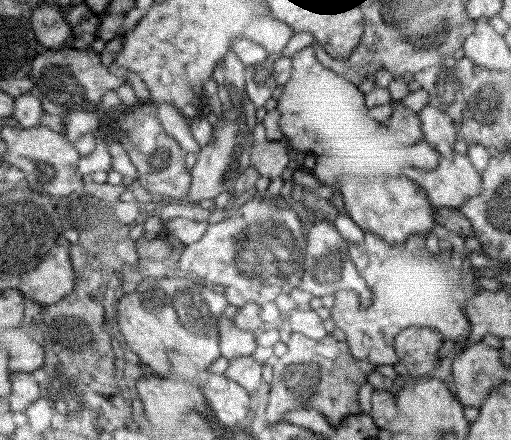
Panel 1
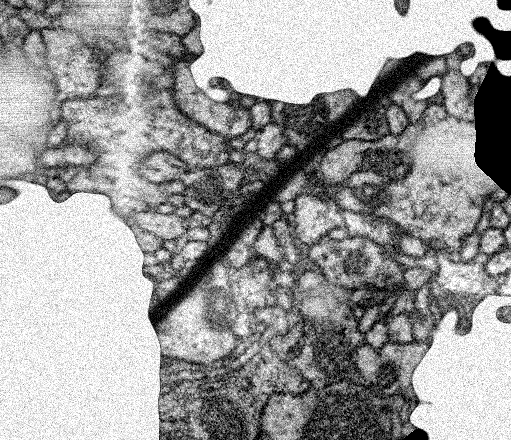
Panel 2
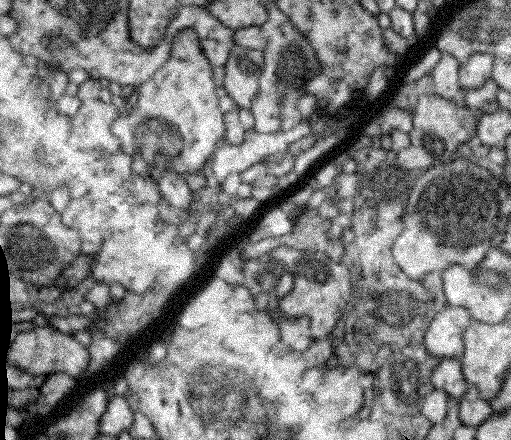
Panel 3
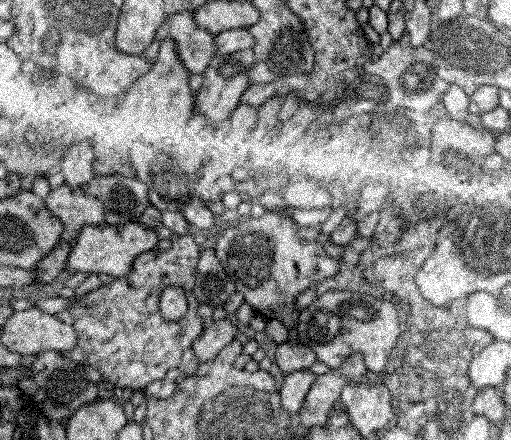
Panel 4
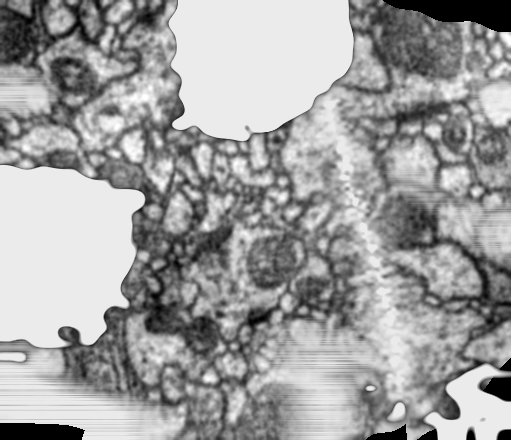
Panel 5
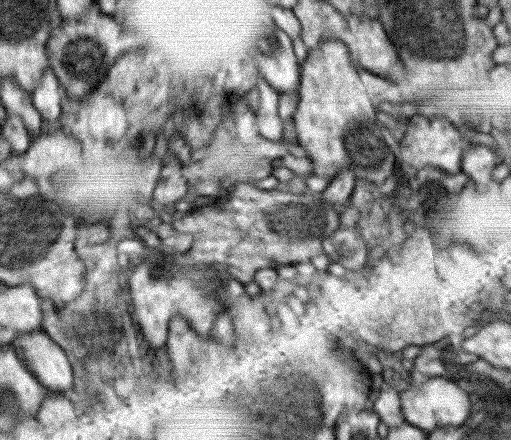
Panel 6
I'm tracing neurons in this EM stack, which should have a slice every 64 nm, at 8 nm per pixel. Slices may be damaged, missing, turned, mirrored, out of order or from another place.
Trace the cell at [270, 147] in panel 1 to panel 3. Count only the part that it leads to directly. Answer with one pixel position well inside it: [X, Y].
[231, 159]

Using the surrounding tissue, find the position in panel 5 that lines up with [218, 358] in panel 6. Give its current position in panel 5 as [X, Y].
[206, 395]

